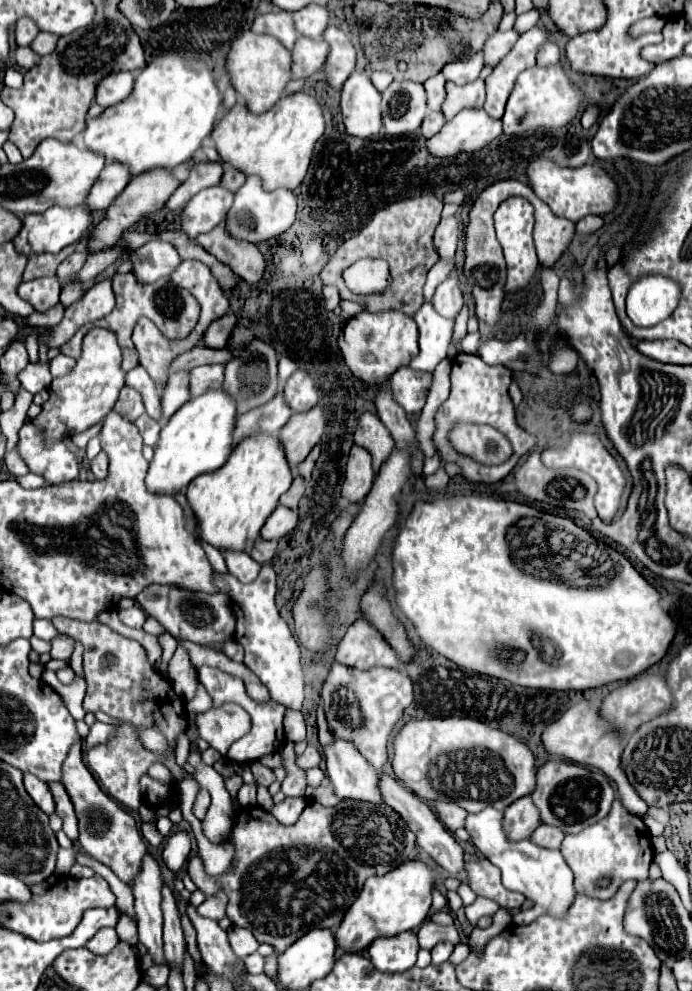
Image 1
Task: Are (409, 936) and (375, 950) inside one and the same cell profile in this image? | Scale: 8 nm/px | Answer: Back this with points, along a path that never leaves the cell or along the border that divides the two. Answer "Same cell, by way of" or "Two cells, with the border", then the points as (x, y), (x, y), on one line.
Same cell, by way of (392, 941)

